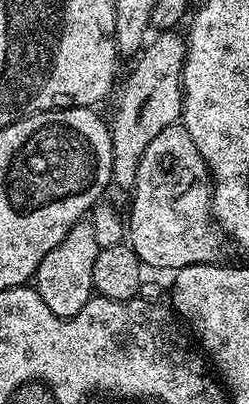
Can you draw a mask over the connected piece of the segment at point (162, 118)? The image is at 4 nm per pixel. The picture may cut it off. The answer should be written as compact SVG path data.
M161 32L156 35L136 55L137 63L121 90L121 100L117 104L117 112L111 117L111 172L112 185L125 192L132 191L137 175L137 165L151 140L163 132L163 128L174 125L181 116L181 68L185 63L184 37L177 32Z

